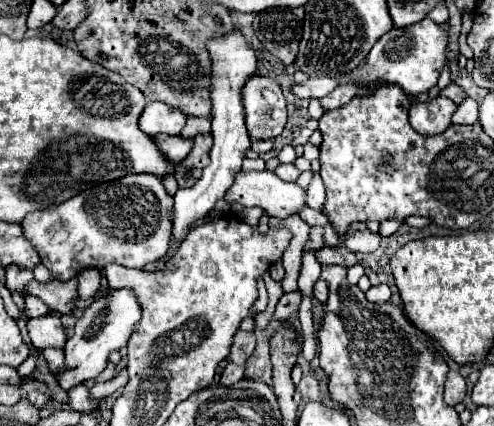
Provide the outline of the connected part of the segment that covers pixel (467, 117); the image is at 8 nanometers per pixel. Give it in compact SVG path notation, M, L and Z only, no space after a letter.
M464 98L452 116L452 124L468 124L470 126L476 120L478 120L478 102L472 98Z

